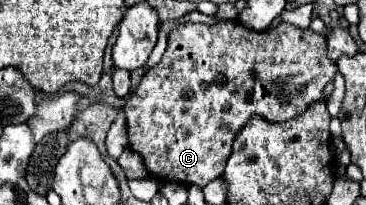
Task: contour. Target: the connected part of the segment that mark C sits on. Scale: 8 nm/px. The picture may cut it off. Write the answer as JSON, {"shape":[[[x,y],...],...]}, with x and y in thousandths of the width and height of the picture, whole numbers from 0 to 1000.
{"shape":[[[639,98],[590,127],[486,117],[464,156],[443,293],[393,361],[372,449],[344,478],[339,566],[355,722],[388,761],[399,820],[432,878],[557,907],[607,849],[639,654],[661,624],[667,585],[689,556],[738,595],[776,595],[814,566],[836,517],[880,478],[885,420],[907,400],[918,351],[918,312],[891,263],[891,176],[858,166],[847,137],[825,146],[765,107],[738,146],[694,156]]]}

